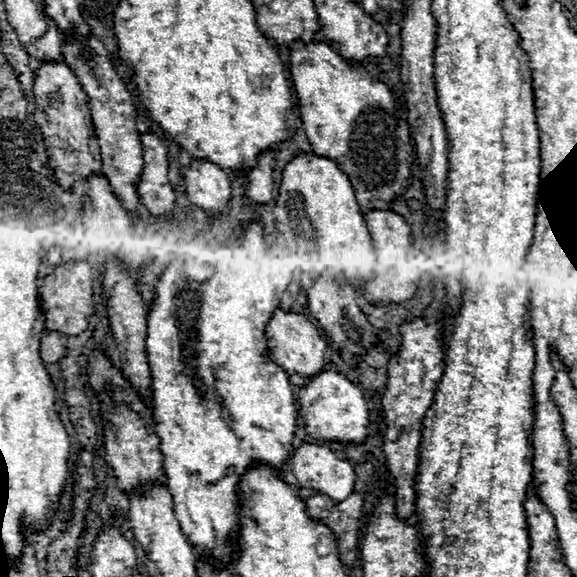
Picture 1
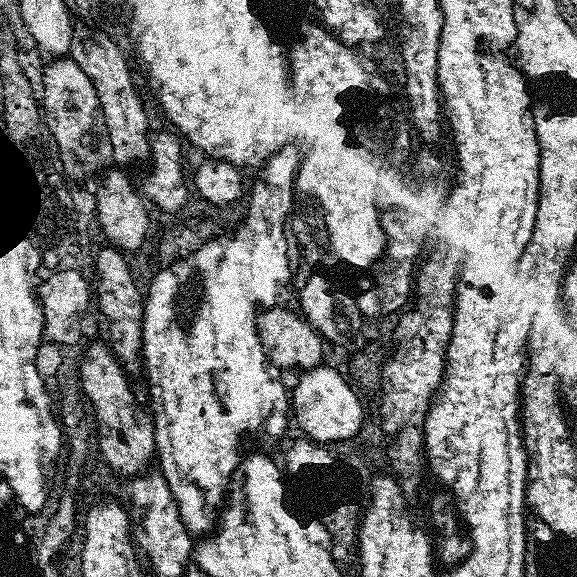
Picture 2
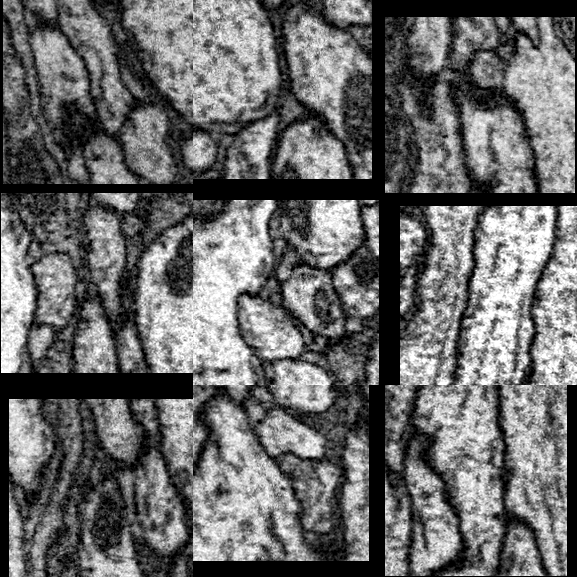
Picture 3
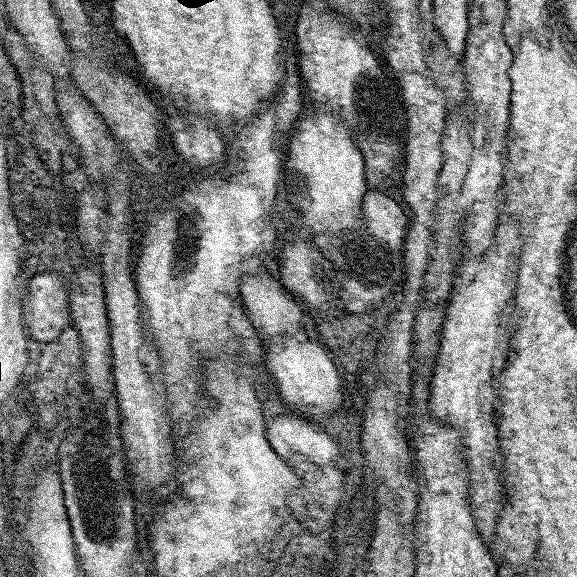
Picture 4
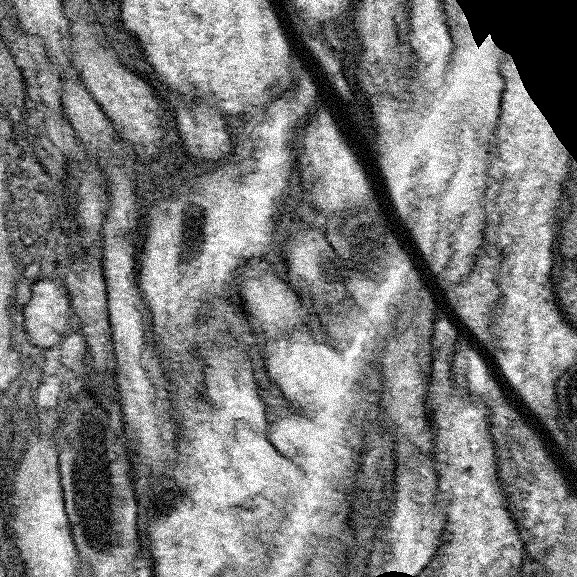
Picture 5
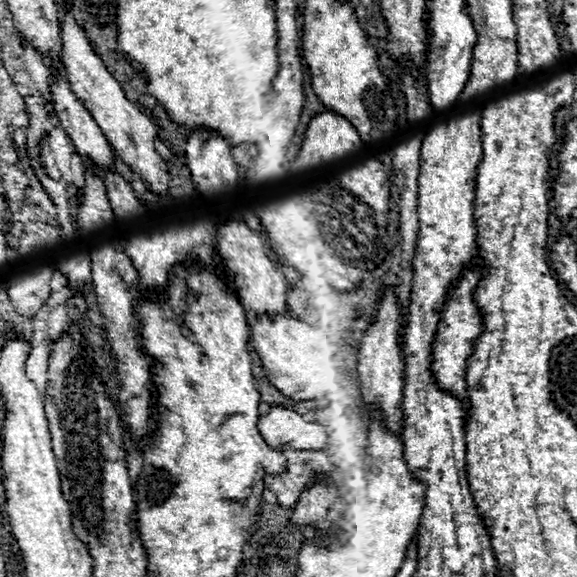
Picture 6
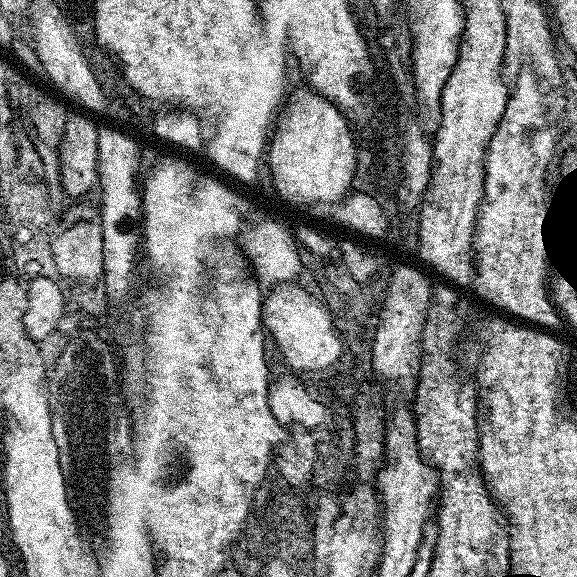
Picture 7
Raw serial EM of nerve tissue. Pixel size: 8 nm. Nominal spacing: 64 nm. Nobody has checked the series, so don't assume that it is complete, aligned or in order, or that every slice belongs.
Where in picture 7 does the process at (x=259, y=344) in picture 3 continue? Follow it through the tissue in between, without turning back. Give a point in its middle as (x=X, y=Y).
(x=273, y=251)

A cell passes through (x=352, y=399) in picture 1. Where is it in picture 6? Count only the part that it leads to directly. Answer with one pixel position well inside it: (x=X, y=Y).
(x=298, y=364)

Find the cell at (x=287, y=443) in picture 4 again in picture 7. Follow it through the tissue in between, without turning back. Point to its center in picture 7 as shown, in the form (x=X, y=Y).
(x=288, y=401)

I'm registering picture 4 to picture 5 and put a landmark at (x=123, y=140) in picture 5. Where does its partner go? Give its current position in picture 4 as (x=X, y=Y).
(x=117, y=137)

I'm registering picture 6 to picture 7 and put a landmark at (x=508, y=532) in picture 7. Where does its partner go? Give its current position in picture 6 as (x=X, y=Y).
(x=493, y=534)

